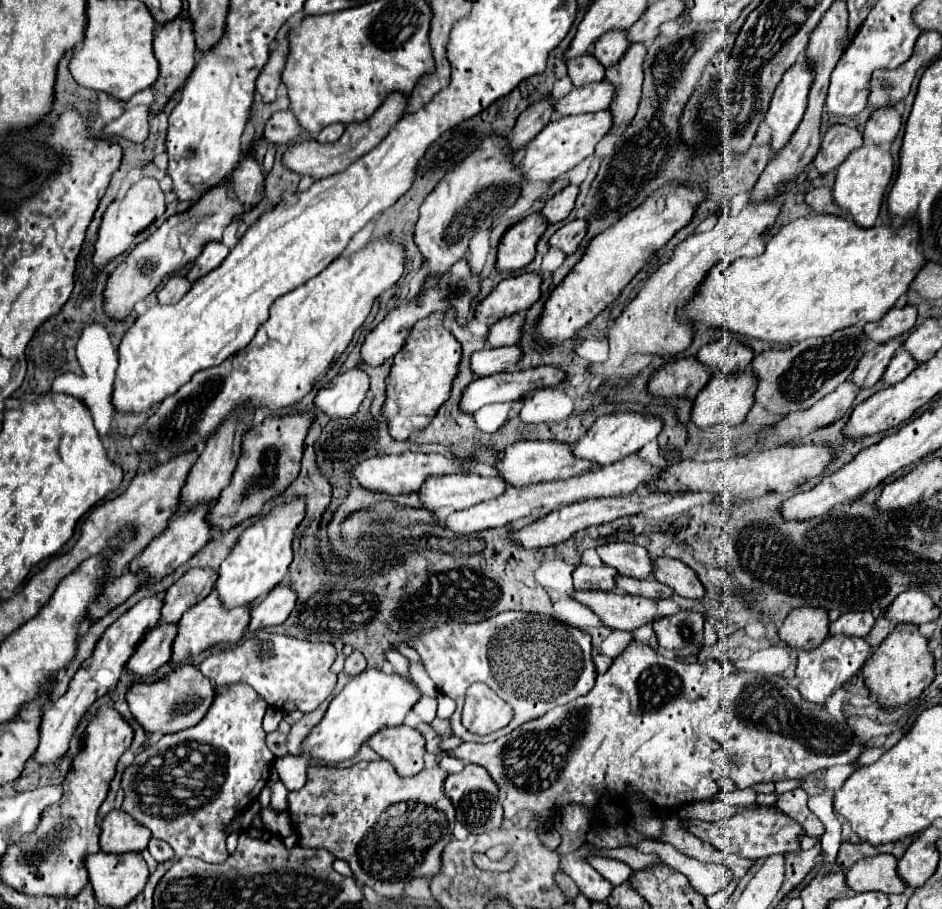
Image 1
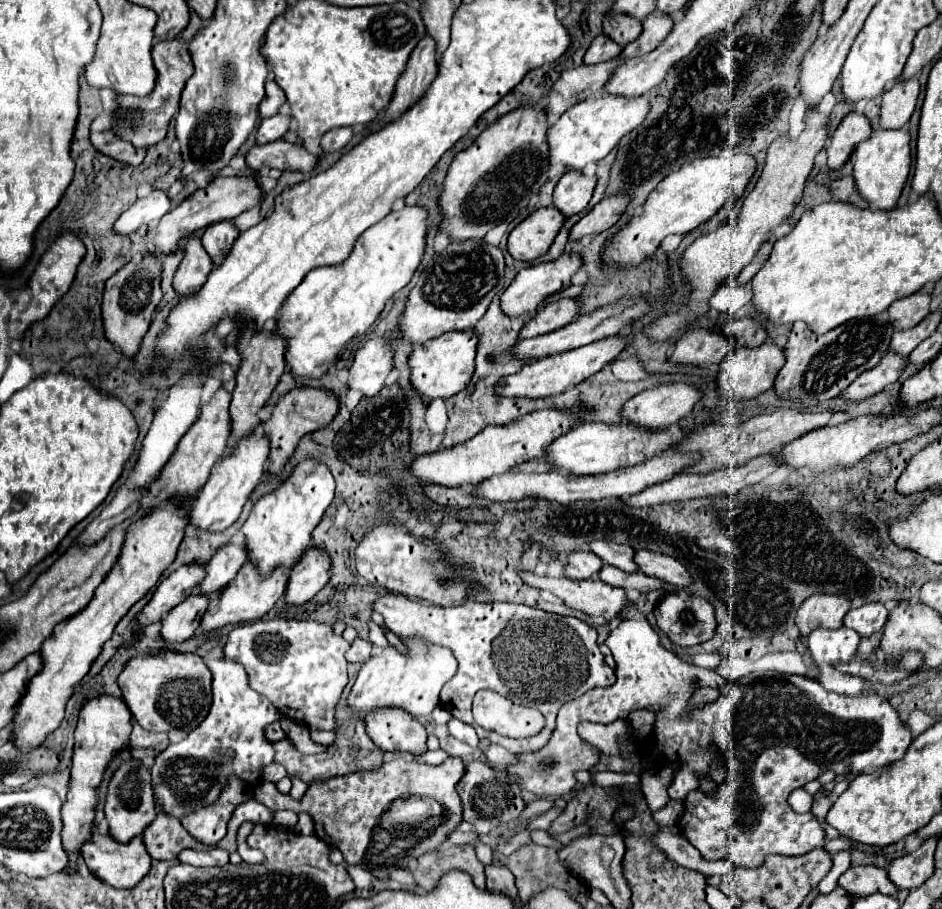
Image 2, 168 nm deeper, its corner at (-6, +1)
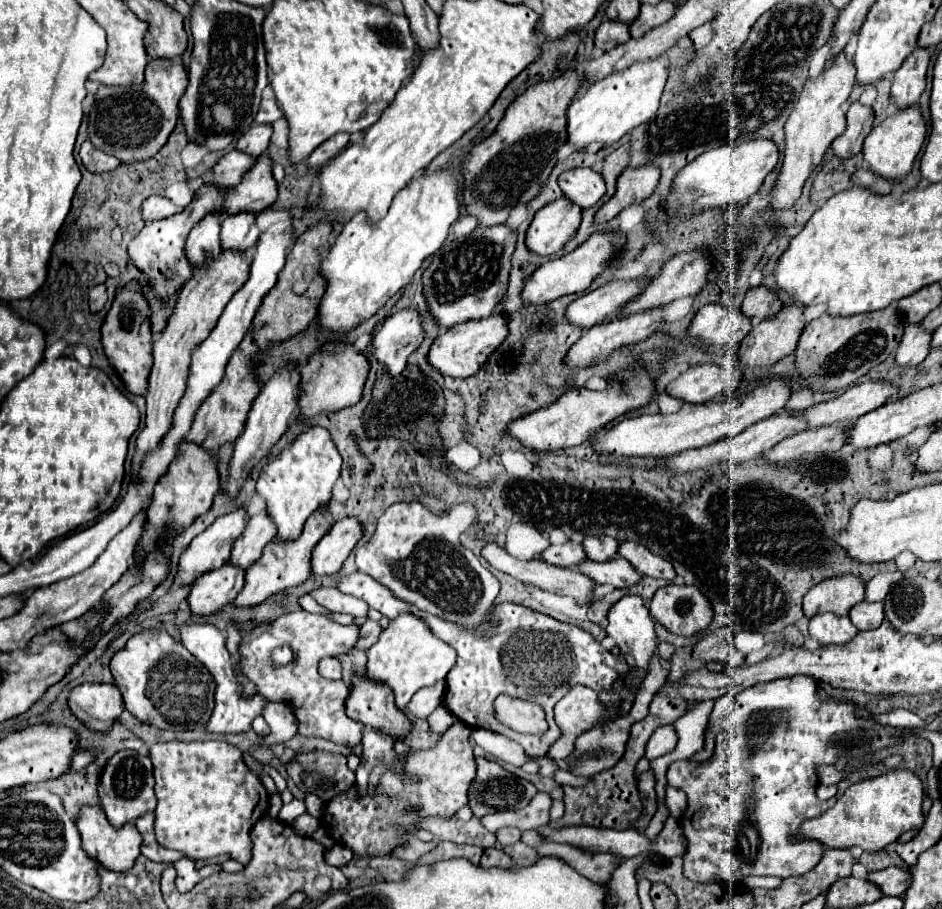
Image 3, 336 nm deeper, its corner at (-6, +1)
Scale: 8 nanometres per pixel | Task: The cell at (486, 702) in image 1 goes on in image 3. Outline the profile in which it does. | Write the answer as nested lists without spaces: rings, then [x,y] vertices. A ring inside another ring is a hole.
[[[500,694],[494,706],[496,706],[496,718],[516,732],[542,734],[548,730],[544,708],[540,708],[534,702],[526,702],[520,698],[512,698],[508,694]]]

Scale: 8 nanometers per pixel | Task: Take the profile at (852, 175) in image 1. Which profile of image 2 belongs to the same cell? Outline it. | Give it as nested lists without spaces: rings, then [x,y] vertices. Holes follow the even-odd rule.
[[[874,130],[872,136],[856,146],[854,182],[858,194],[874,210],[892,210],[910,172],[910,136],[906,130]]]

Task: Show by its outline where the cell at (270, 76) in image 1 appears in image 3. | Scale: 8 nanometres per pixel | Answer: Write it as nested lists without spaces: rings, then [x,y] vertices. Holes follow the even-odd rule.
[[[262,100],[260,110],[258,110],[258,114],[256,114],[254,120],[256,120],[258,124],[272,124],[272,122],[276,122],[278,118],[282,118],[282,112],[280,112],[278,104],[276,104],[274,100]]]

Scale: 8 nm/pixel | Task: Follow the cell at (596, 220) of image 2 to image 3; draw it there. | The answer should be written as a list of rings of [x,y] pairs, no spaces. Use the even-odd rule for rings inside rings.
[[[644,164],[638,168],[626,168],[624,174],[620,174],[620,178],[618,178],[616,194],[598,210],[596,222],[604,224],[604,222],[612,220],[616,214],[620,214],[626,206],[646,200],[654,192],[658,180],[660,180],[658,166]]]

